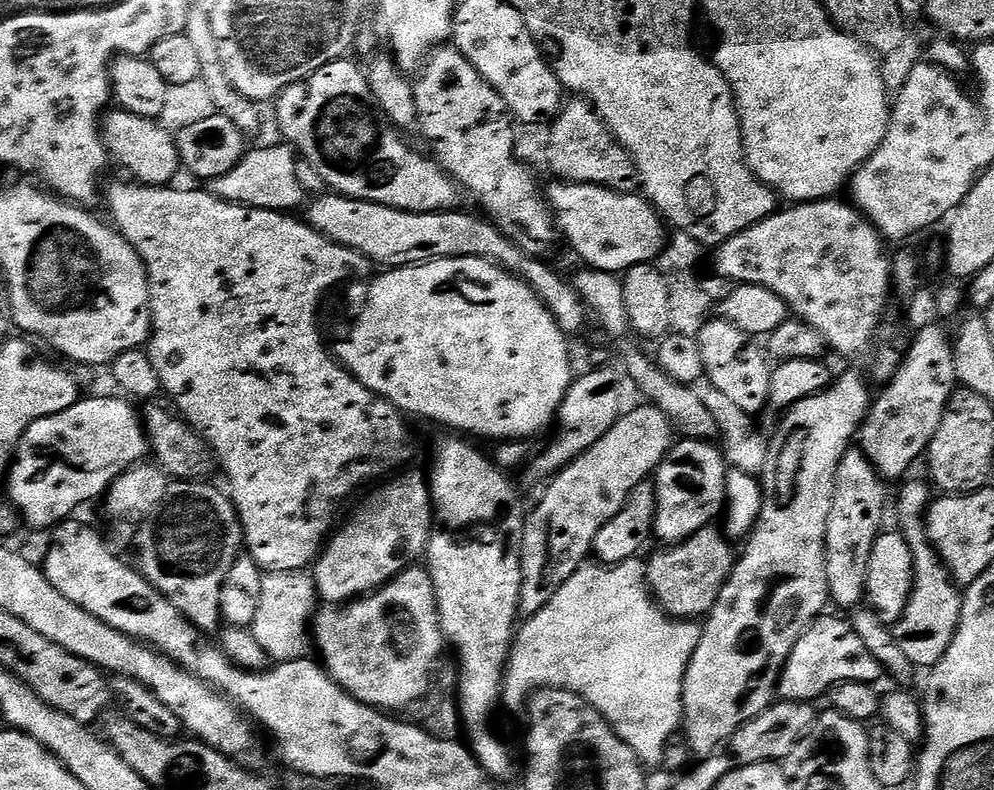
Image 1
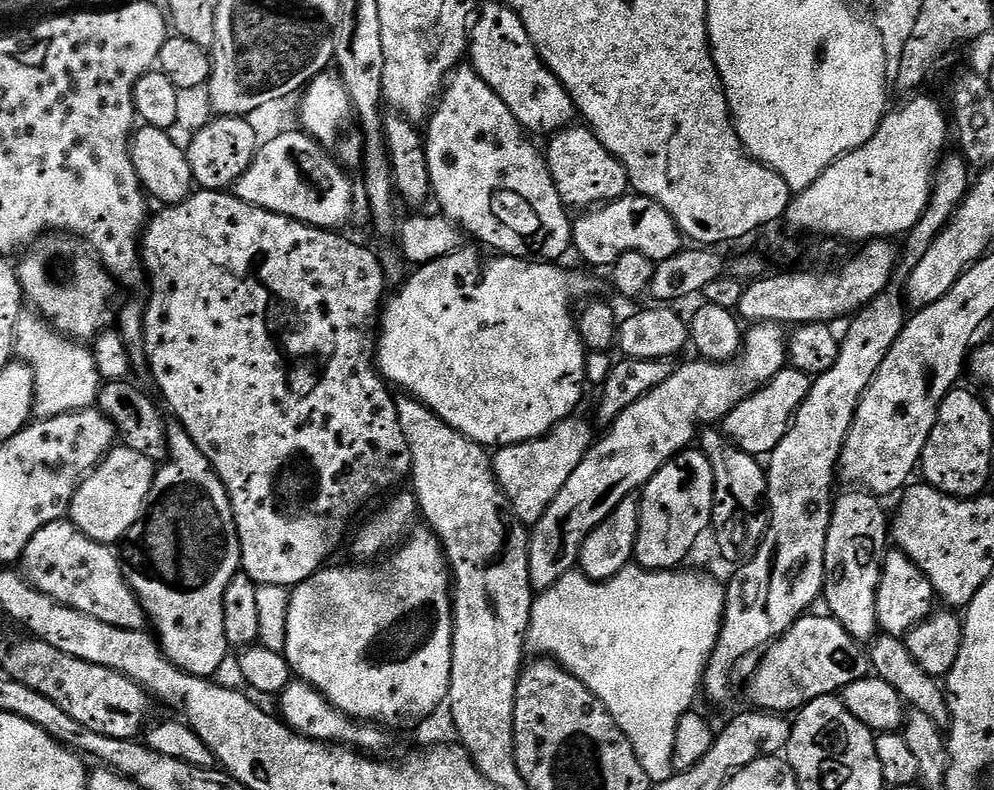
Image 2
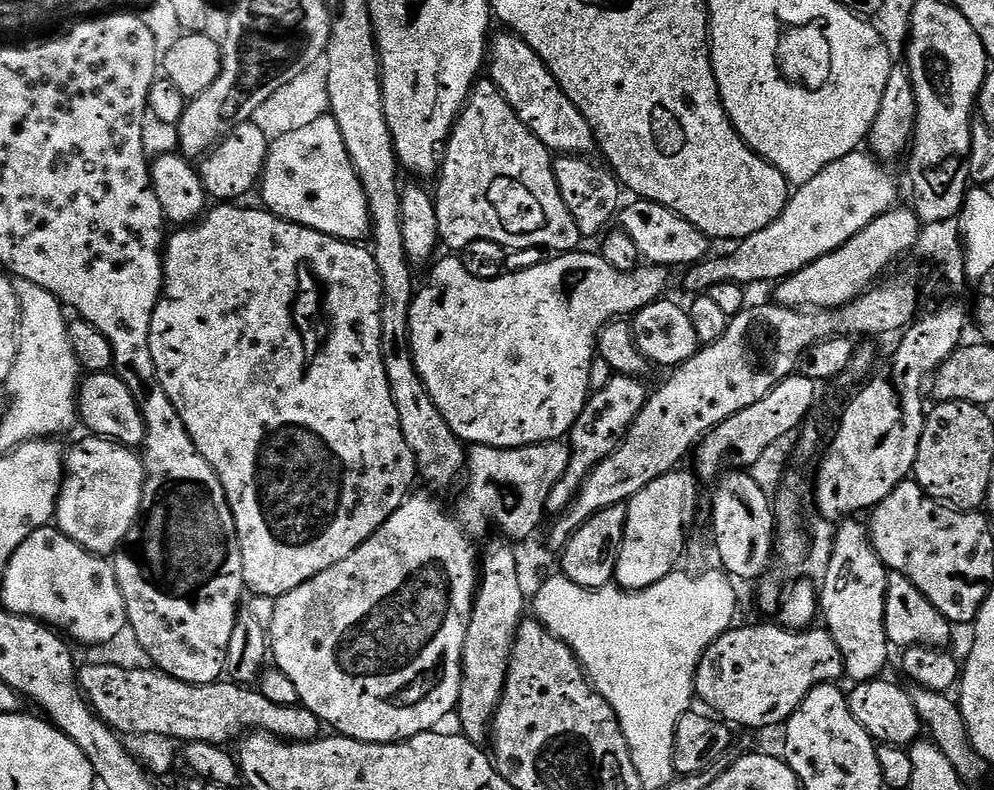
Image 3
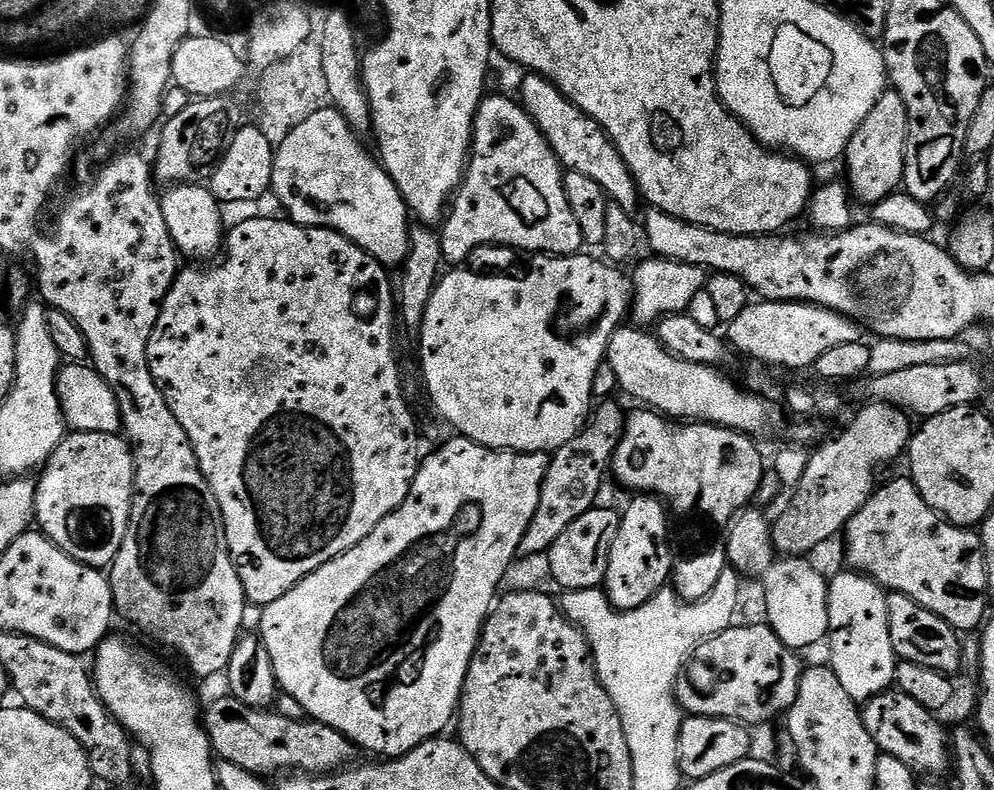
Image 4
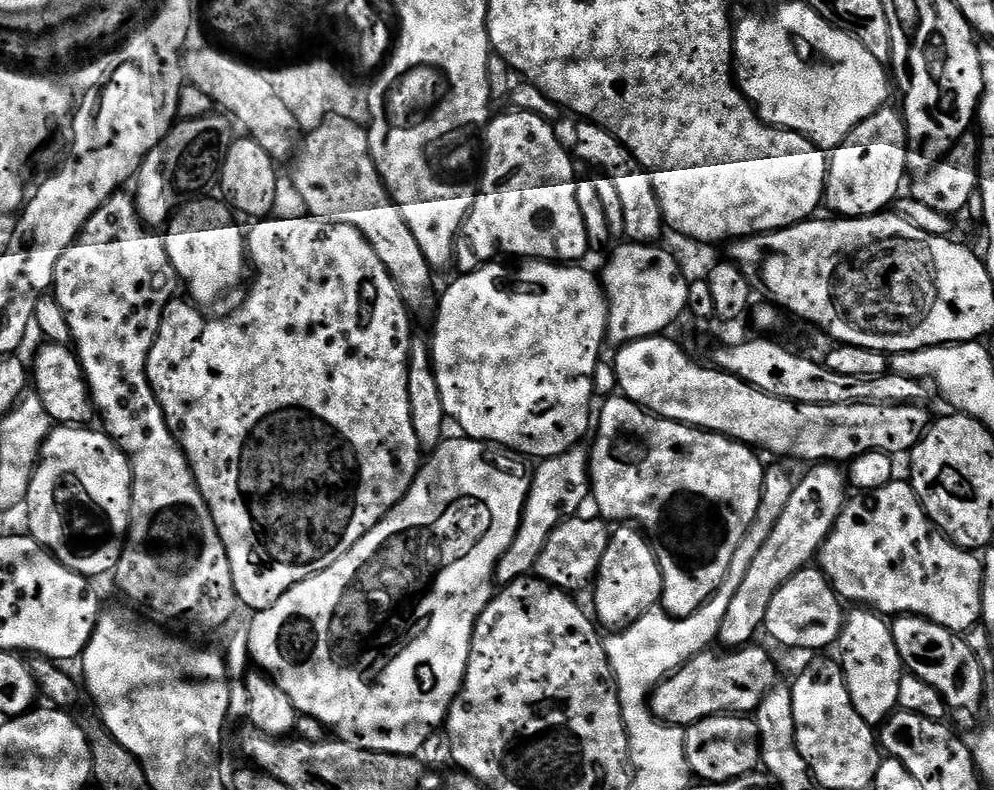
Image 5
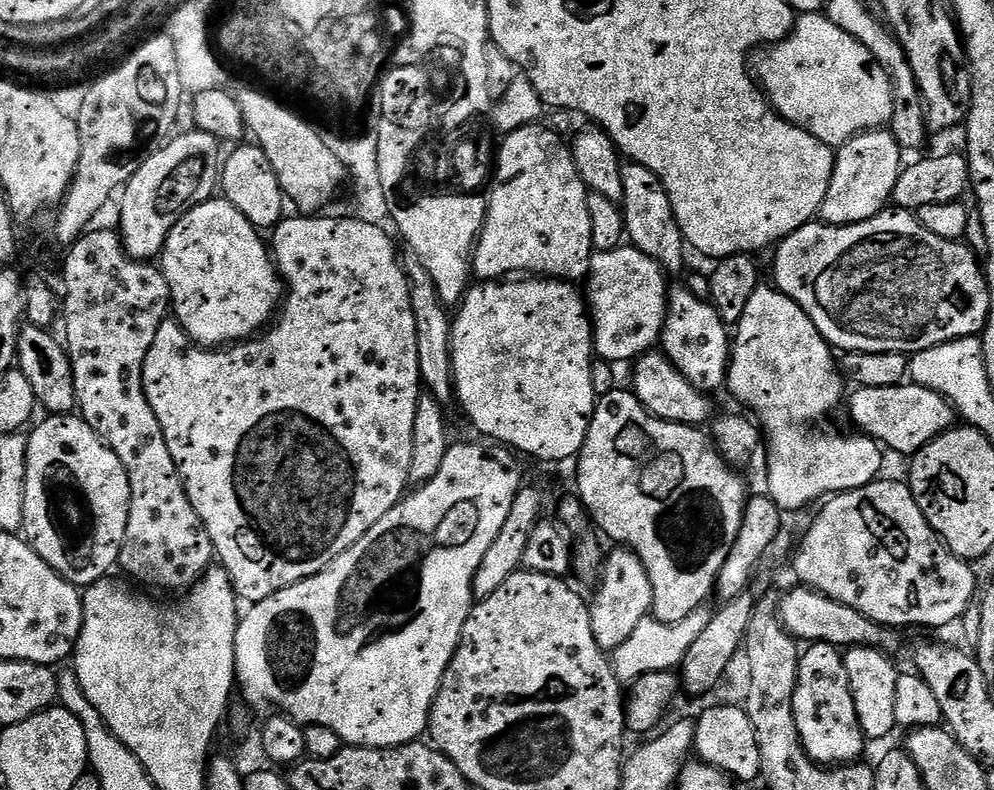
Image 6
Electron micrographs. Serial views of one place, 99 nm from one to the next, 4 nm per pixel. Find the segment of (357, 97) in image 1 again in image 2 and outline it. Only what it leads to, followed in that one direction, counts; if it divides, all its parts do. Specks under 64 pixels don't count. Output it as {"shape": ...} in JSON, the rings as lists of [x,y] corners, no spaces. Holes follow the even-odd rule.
{"shape":[[[321,74],[315,76],[300,96],[299,127],[313,140],[322,145],[329,156],[345,169],[359,169],[366,160],[366,137],[358,123],[356,111],[352,109],[350,94],[339,75]]]}

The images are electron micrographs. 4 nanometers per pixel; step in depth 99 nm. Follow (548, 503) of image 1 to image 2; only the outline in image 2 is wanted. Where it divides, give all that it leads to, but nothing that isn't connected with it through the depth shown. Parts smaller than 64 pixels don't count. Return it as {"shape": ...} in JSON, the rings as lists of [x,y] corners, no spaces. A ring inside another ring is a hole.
{"shape":[[[754,324],[744,332],[744,343],[740,345],[740,354],[734,360],[727,362],[713,362],[703,358],[692,358],[689,364],[684,364],[681,368],[675,367],[670,374],[670,378],[666,378],[666,382],[662,382],[654,390],[650,390],[642,398],[638,398],[638,402],[634,402],[626,410],[622,410],[622,414],[614,421],[611,428],[603,433],[604,437],[597,439],[591,450],[589,450],[582,458],[582,462],[578,466],[578,470],[574,470],[574,474],[570,474],[570,478],[566,478],[566,482],[562,486],[562,490],[558,490],[558,494],[554,498],[554,502],[550,502],[550,506],[546,510],[546,514],[542,514],[542,518],[536,524],[531,525],[530,539],[528,542],[528,561],[530,562],[530,578],[532,579],[533,589],[543,590],[554,586],[565,574],[573,571],[577,567],[580,551],[582,550],[582,542],[586,542],[586,538],[593,530],[599,526],[602,521],[607,518],[614,509],[620,505],[622,498],[639,493],[645,484],[650,482],[650,478],[654,478],[654,474],[658,474],[658,470],[662,470],[662,466],[666,466],[666,462],[670,462],[678,455],[679,452],[685,451],[689,447],[688,444],[697,439],[698,433],[702,426],[716,426],[728,417],[730,410],[734,410],[734,406],[738,406],[738,402],[742,402],[748,396],[752,395],[757,388],[768,384],[777,376],[788,364],[788,336],[785,329],[779,324]]]}

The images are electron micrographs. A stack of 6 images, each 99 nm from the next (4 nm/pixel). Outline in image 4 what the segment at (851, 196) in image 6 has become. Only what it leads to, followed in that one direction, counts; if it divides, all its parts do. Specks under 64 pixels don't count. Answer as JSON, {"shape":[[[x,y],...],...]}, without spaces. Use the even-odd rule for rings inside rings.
{"shape":[[[885,90],[882,98],[874,102],[874,110],[866,114],[866,122],[862,122],[854,138],[850,138],[848,151],[842,157],[843,163],[848,163],[847,183],[850,185],[851,195],[857,201],[860,199],[867,206],[874,206],[903,185],[909,130],[910,118],[906,102],[902,102],[895,90]]]}

